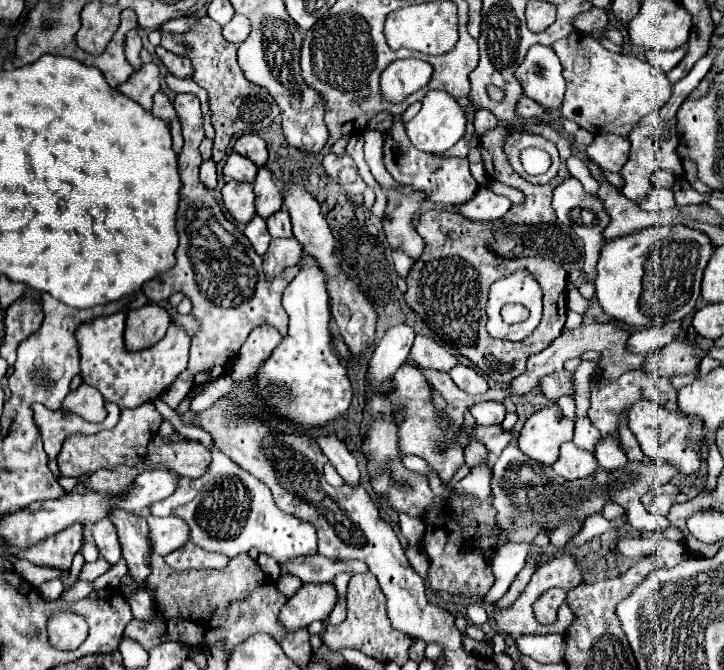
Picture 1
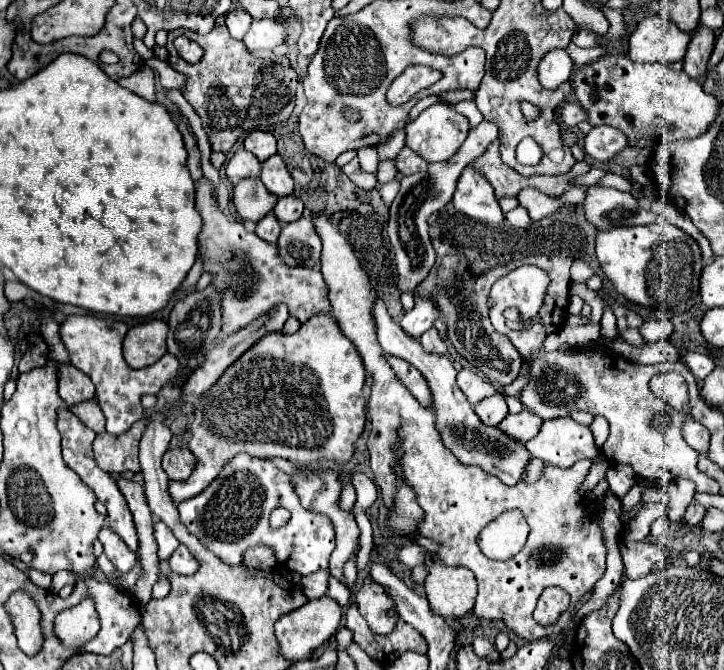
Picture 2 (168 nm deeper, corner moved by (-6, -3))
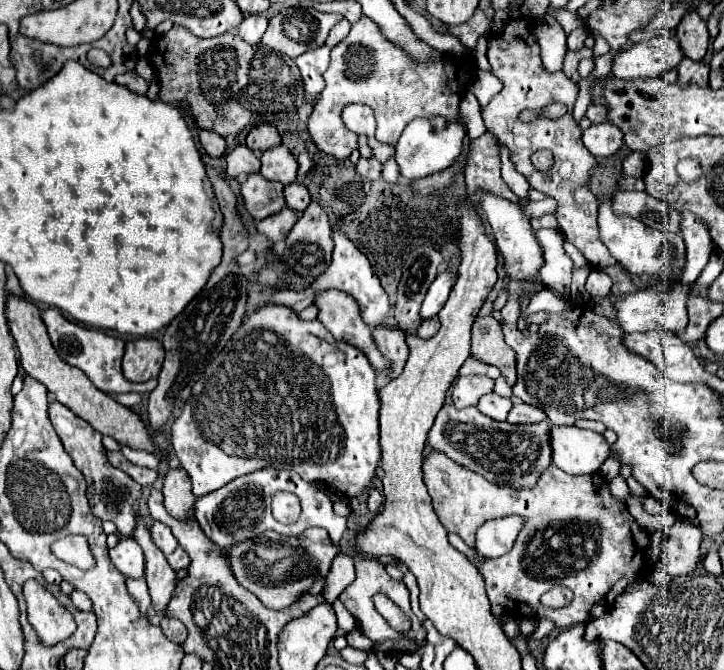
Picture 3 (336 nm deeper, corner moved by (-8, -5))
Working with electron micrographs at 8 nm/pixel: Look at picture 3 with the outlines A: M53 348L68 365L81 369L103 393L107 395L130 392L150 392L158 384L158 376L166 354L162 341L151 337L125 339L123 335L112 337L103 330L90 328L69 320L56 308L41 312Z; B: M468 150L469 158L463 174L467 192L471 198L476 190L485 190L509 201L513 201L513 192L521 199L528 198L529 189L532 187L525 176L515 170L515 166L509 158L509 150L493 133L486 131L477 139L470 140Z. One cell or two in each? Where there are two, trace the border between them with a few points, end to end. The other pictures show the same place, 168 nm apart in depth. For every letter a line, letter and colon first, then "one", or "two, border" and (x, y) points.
A: two, border (127, 339), (121, 358), (123, 375), (128, 380), (136, 382), (157, 378)
B: two, border (500, 143), (501, 177), (513, 191)

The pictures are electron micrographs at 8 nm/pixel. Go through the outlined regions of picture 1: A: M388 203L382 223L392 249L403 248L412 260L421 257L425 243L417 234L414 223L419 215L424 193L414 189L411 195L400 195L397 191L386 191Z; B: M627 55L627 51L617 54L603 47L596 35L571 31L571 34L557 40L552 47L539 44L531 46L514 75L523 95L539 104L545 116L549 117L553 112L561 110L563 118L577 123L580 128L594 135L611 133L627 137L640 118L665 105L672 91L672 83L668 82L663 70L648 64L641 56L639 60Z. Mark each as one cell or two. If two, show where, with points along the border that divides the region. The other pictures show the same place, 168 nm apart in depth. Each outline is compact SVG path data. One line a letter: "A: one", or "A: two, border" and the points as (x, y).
A: one
B: two, border (552, 47), (561, 64), (562, 78), (565, 86), (560, 109)

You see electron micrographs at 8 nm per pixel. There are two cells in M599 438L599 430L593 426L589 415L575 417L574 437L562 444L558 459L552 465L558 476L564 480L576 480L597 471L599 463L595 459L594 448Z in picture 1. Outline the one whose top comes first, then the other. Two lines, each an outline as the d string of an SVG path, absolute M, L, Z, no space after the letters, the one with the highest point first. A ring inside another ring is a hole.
M589 415L583 417L575 417L574 419L574 437L572 442L580 448L584 448L588 452L594 453L595 444L599 441L600 433L593 423L591 423Z
M570 441L562 444L558 459L552 467L564 480L576 480L593 474L599 469L599 463L595 459L594 453L584 450Z

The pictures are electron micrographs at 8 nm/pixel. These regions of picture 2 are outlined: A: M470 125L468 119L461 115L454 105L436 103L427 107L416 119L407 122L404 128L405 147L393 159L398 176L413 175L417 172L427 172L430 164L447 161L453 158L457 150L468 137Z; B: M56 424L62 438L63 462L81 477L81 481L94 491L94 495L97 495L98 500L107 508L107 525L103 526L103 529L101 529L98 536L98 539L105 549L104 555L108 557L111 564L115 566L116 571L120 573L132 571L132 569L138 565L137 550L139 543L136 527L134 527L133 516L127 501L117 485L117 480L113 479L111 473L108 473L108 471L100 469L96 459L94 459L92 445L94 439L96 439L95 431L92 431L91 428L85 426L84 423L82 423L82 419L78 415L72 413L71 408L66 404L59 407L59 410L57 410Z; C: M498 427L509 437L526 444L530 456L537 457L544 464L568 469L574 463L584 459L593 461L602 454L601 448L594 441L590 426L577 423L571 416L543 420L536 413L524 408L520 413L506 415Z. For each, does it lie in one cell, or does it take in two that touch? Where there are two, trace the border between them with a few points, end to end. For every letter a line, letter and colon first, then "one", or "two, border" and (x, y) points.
A: two, border (405, 146), (418, 154), (428, 165)
B: two, border (107, 524), (121, 539), (136, 552)
C: two, border (543, 420), (537, 433), (525, 443)

